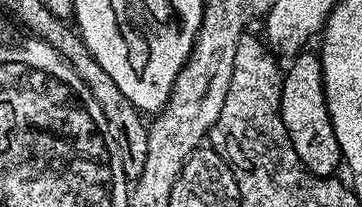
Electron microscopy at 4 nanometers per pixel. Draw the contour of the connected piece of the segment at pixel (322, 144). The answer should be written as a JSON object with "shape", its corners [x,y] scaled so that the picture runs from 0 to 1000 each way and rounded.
{"shape":[[[870,246],[840,251],[782,353],[785,411],[773,420],[773,546],[779,589],[790,609],[790,647],[801,647],[801,686],[812,705],[812,744],[870,850],[925,855],[928,826],[942,826],[945,758],[934,667],[923,647],[923,609],[912,589],[912,531],[901,512],[901,454],[895,449],[895,382],[890,377],[890,319],[881,266]]]}

